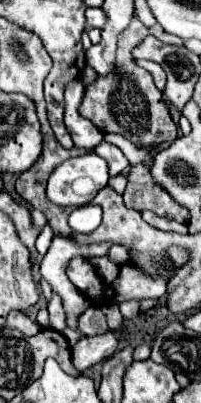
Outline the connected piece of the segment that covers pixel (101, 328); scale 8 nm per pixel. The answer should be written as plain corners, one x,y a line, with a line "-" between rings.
88,307
78,319
78,327
64,329
64,335
66,335
68,343
74,345
80,337
92,337
92,335
100,335
106,331
108,331
108,325
106,325
104,313
98,307

